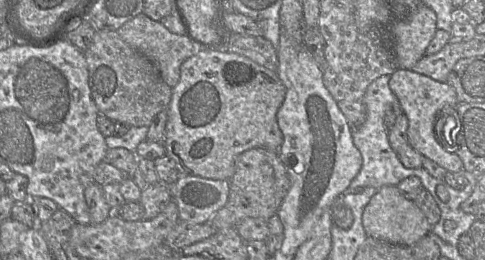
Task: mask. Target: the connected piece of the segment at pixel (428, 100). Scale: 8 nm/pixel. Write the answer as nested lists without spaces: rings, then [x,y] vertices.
[[[397,69],[389,80],[389,87],[397,97],[403,113],[408,119],[408,142],[418,153],[425,156],[449,172],[464,169],[463,162],[455,153],[446,151],[437,140],[435,122],[439,112],[445,106],[456,106],[458,103],[454,88],[432,78],[408,69]]]

